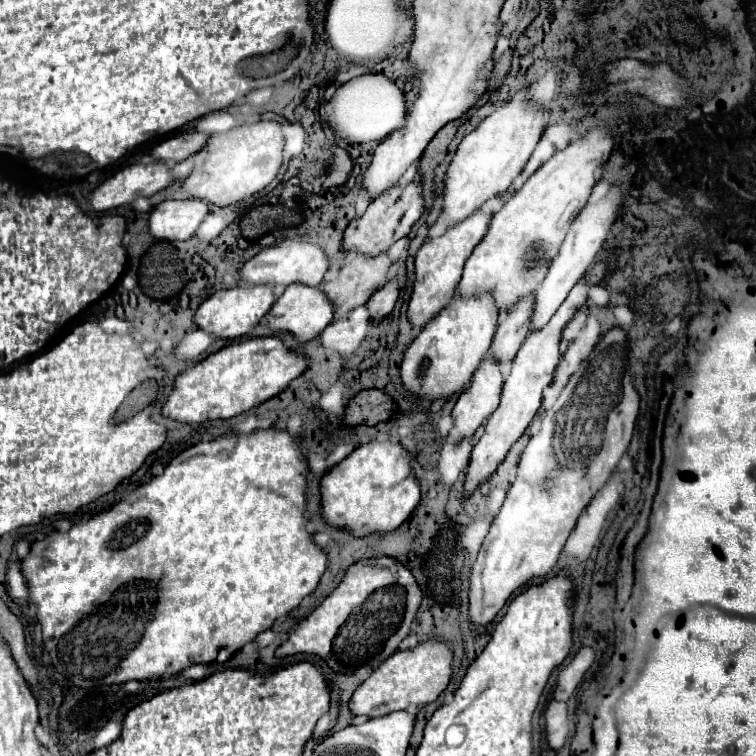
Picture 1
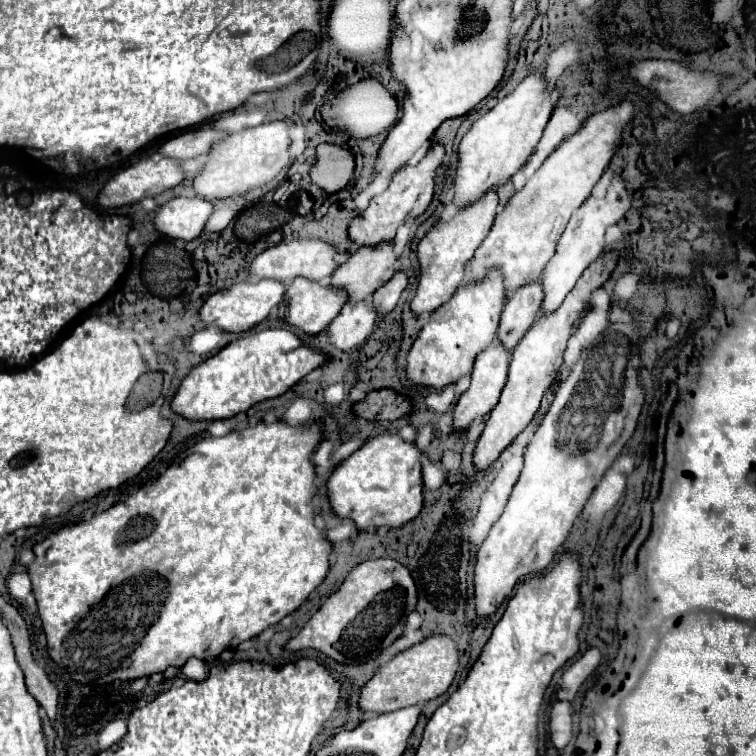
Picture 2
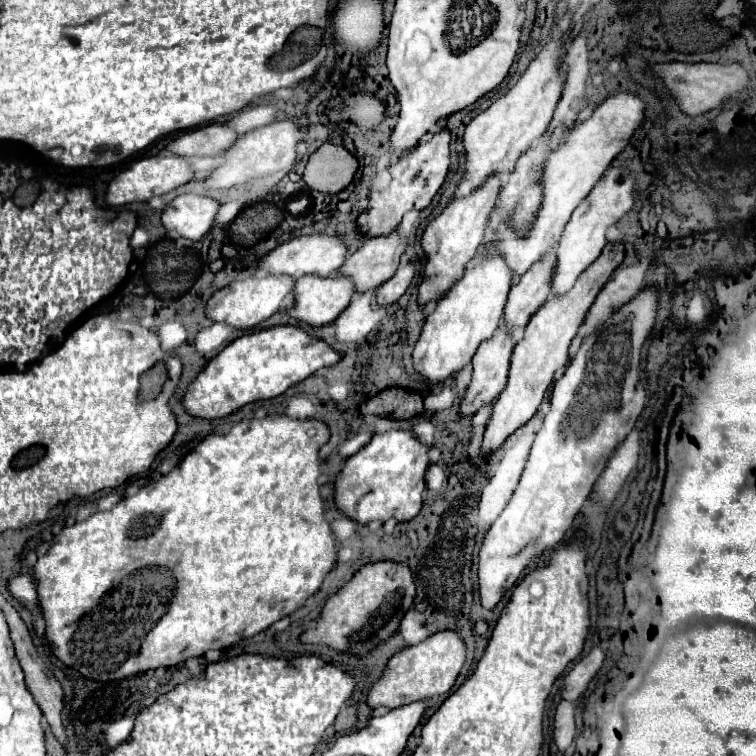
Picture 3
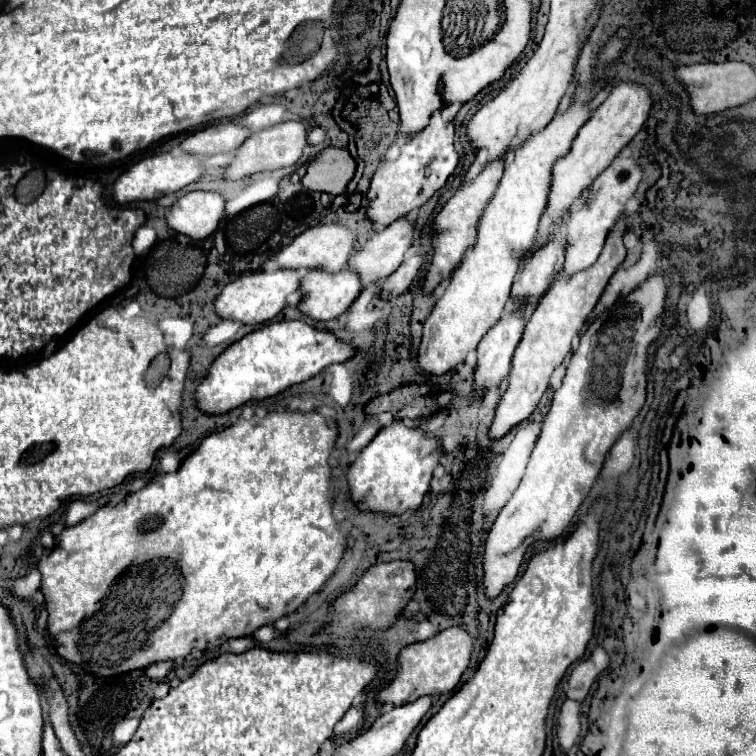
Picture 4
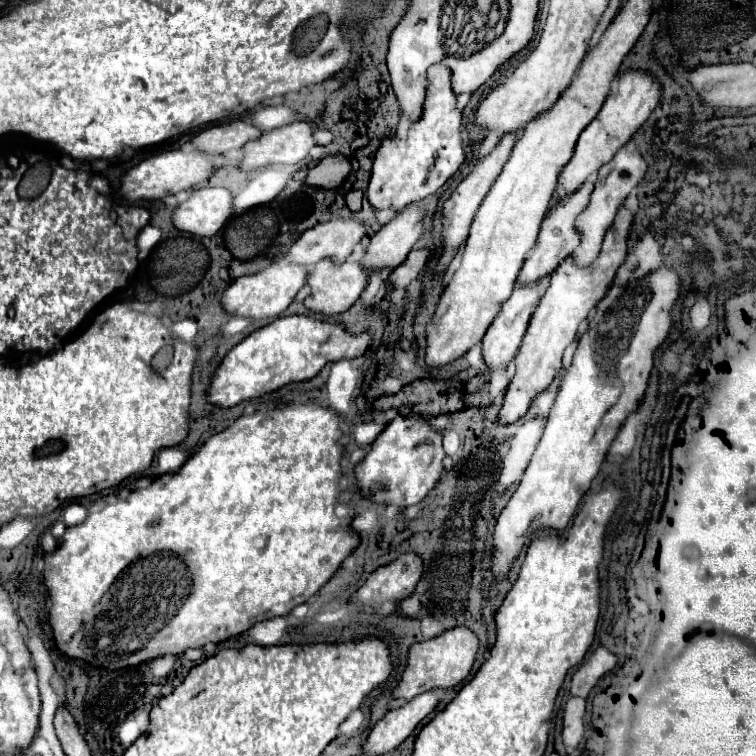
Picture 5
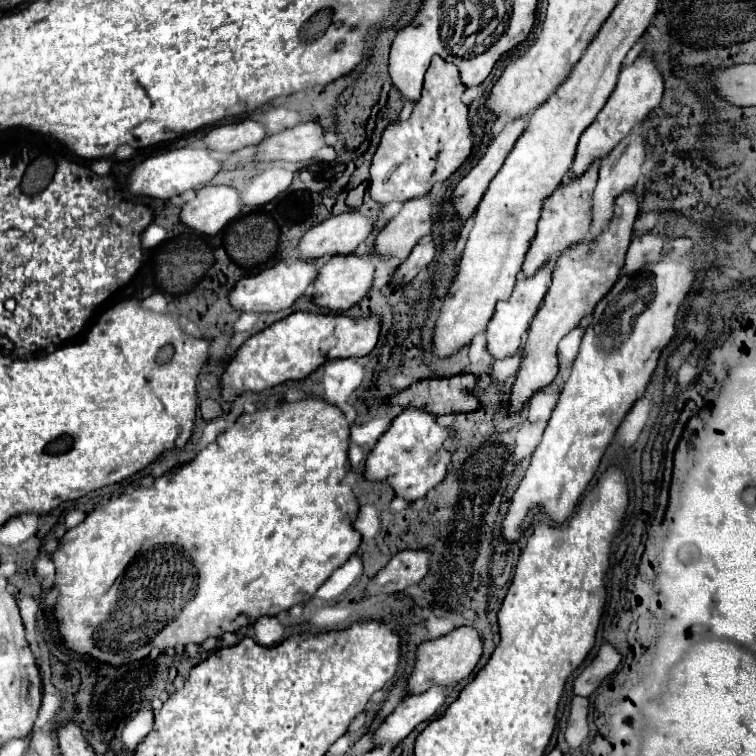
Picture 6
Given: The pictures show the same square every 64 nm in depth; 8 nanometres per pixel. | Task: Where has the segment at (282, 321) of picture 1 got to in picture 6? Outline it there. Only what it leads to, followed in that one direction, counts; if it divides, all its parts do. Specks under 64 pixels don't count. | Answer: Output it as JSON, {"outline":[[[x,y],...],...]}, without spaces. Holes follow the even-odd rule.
{"outline":[[[356,254],[332,256],[326,264],[320,264],[320,268],[318,268],[318,274],[314,280],[312,302],[316,306],[330,308],[334,312],[348,310],[350,306],[354,306],[368,294],[372,278],[374,278],[374,264],[370,262],[368,256],[356,256]]]}

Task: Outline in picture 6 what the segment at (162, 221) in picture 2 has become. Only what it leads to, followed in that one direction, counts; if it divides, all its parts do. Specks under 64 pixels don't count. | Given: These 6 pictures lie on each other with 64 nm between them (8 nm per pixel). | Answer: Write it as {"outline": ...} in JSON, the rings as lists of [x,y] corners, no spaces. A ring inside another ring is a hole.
{"outline":[[[202,186],[196,192],[196,198],[186,202],[180,210],[180,222],[200,234],[214,236],[218,234],[230,220],[234,220],[240,212],[240,192],[230,186]]]}

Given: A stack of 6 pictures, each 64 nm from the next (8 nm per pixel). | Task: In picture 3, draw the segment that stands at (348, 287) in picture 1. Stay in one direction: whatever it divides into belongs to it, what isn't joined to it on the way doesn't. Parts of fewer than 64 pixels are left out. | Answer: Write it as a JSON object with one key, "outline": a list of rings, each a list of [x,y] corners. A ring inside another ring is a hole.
{"outline":[[[394,230],[390,236],[368,238],[342,266],[338,274],[356,282],[356,292],[372,292],[394,276],[404,252],[404,244]]]}

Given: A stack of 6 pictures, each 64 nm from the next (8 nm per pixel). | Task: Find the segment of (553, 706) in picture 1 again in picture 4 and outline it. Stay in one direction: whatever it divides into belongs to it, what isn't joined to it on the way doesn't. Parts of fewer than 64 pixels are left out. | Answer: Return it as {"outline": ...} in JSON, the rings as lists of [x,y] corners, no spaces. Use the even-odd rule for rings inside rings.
{"outline":[[[564,700],[558,714],[558,742],[562,750],[570,750],[580,736],[580,702]]]}

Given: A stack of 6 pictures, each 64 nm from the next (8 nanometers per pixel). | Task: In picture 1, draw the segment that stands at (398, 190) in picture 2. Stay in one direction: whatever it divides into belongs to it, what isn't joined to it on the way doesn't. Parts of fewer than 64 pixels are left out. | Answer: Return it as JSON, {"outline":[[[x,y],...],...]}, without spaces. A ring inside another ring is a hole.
{"outline":[[[416,176],[406,188],[394,186],[392,190],[388,190],[386,194],[378,196],[374,202],[370,202],[366,214],[360,220],[352,220],[350,226],[344,232],[344,240],[342,240],[342,248],[350,250],[356,248],[360,254],[366,256],[378,256],[382,252],[386,252],[394,242],[398,242],[400,238],[404,238],[412,224],[420,218],[422,210],[424,210],[424,198],[422,198],[422,186],[418,182],[420,178]]]}

